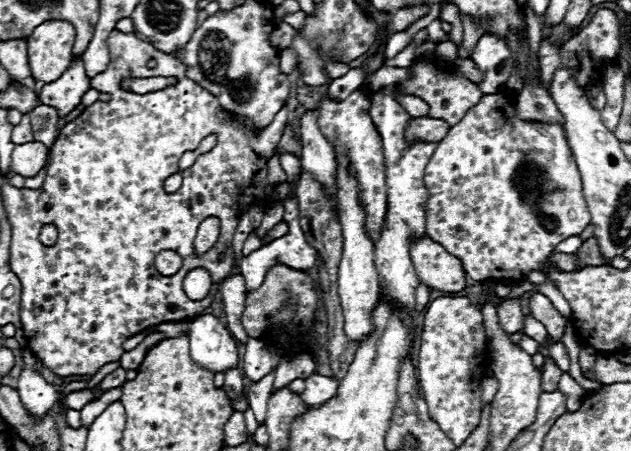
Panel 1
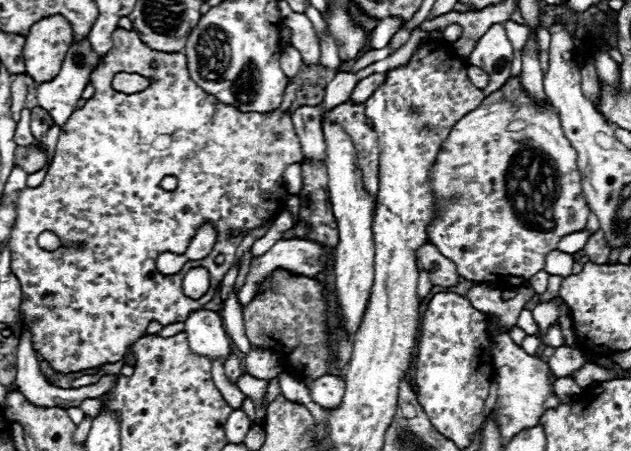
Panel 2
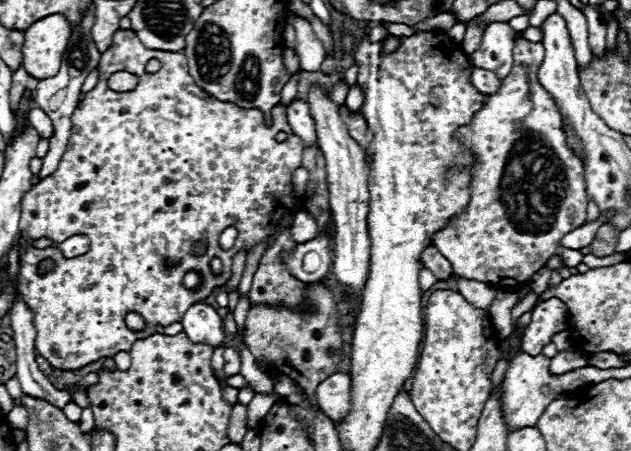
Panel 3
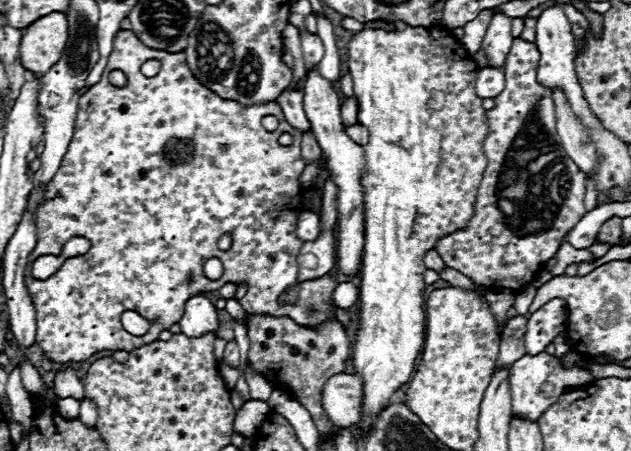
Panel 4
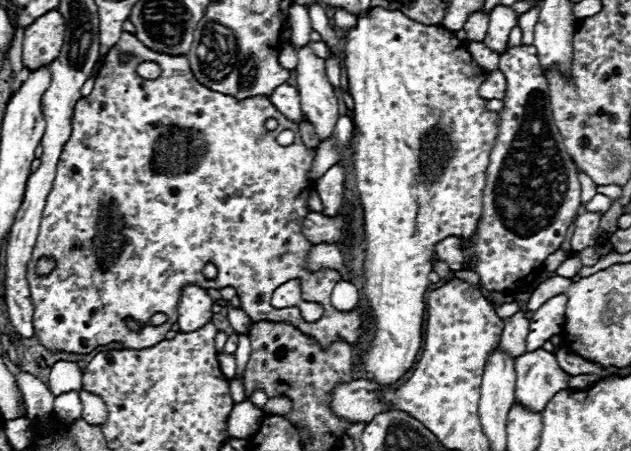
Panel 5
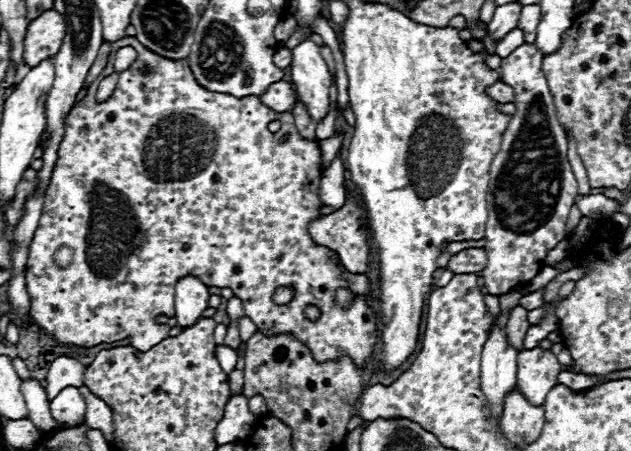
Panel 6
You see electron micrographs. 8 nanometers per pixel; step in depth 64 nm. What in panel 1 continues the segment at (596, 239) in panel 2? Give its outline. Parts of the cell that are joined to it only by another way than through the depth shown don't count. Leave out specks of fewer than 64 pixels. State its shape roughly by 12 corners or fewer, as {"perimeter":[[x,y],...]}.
{"perimeter":[[596,238],[586,240],[576,256],[576,270],[600,266],[604,258]]}

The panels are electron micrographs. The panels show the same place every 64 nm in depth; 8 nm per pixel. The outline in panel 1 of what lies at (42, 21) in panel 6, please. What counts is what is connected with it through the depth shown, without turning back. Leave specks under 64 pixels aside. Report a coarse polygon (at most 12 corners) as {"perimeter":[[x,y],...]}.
{"perimeter":[[48,20],[26,38],[32,78],[46,84],[72,62],[76,32]]}

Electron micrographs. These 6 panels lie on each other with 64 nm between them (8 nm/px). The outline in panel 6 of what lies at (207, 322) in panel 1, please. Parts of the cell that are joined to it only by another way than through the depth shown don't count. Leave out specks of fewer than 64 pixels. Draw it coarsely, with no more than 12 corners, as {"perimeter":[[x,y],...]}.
{"perimeter":[[194,276],[176,284],[176,320],[194,326],[210,292]]}

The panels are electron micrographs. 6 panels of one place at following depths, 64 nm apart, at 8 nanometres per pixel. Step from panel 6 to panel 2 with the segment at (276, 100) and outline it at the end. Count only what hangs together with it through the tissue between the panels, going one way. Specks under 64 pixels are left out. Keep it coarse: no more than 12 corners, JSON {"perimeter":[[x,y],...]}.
{"perimeter":[[302,106],[292,114],[304,160],[326,162],[320,126],[324,108]]}

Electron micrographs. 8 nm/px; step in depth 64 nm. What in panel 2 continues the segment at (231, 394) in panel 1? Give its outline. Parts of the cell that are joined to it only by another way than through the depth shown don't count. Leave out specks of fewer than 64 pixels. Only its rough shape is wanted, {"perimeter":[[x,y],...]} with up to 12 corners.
{"perimeter":[[236,354],[224,362],[226,378],[236,384],[244,374],[242,360]]}

